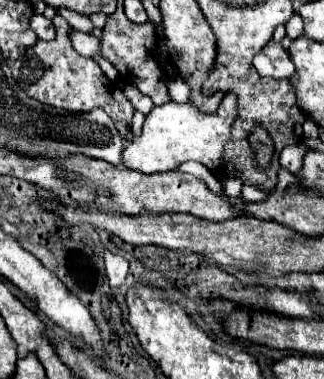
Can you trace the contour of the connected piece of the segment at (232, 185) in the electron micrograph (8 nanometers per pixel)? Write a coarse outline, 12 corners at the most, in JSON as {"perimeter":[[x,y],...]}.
{"perimeter":[[239,178],[222,180],[224,192],[230,198],[242,198],[243,182]]}

